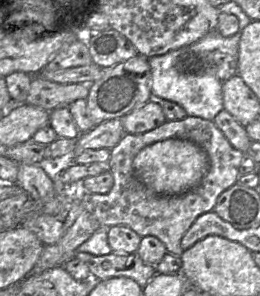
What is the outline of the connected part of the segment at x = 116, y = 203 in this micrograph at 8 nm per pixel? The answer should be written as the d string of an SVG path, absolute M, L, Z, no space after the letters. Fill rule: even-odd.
M188 115L181 120L167 120L160 126L141 134L125 133L119 143L111 149L109 170L113 174L114 185L108 193L83 192L79 184L70 187L74 188L74 200L80 200L85 208L100 222L101 226L124 225L133 229L141 237L155 236L164 243L169 253L181 256L184 252L181 246L184 234L200 215L214 210L217 199L222 192L238 182L239 166L244 155L244 152L231 145L214 121ZM169 138L179 138L194 142L206 152L210 162L209 170L200 184L194 189L179 195L161 195L153 192L135 176L133 170L133 160L143 148Z

